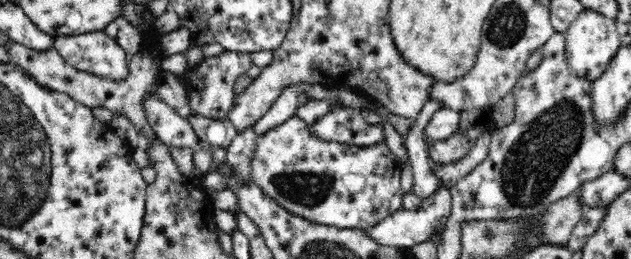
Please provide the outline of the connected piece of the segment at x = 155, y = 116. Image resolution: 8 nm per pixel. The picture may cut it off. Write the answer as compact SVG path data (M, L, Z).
M144 92L143 110L157 139L170 149L190 149L198 153L200 138L187 118L180 117L160 96Z

